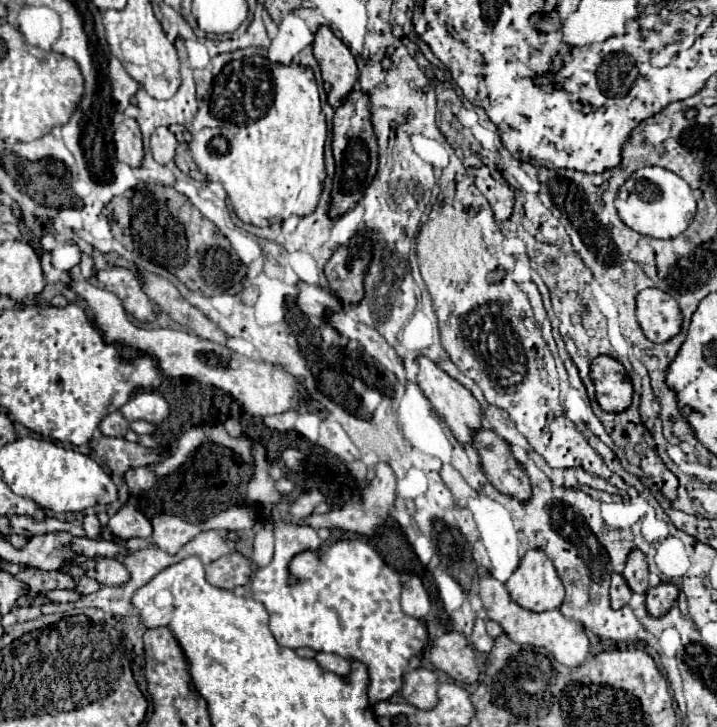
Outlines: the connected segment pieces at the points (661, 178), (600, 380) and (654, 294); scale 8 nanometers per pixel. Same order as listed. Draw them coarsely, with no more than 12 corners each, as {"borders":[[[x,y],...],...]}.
{"borders":[[[641,167],[615,209],[633,231],[673,239],[693,221],[691,187],[663,167]],[[609,355],[591,361],[589,377],[603,411],[631,405],[633,387]],[[661,289],[635,297],[645,337],[663,343],[681,329],[681,311]]]}

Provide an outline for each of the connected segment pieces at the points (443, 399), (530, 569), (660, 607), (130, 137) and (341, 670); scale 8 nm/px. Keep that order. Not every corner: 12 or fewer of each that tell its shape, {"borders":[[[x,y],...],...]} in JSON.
{"borders":[[[431,359],[417,385],[461,445],[473,443],[477,399]],[[539,549],[523,555],[505,587],[529,611],[557,609],[565,589]],[[661,583],[647,591],[647,613],[663,617],[677,601],[677,587]],[[125,117],[117,125],[117,159],[139,167],[143,141],[137,121]],[[317,653],[323,669],[337,675],[349,673],[349,663],[333,653]]]}

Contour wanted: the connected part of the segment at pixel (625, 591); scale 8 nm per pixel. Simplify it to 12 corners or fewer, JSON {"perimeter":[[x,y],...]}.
{"perimeter":[[611,575],[611,607],[625,607],[631,589],[623,575]]}

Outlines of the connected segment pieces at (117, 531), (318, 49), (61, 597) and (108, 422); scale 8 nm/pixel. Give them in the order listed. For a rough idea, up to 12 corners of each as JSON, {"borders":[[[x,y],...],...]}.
{"borders":[[[131,499],[109,519],[115,537],[147,539],[151,521]],[[325,25],[313,53],[327,103],[337,109],[357,83],[349,47]],[[49,591],[43,597],[57,601],[69,603],[77,601],[83,595],[77,591]],[[113,411],[99,423],[109,437],[125,437],[129,421]]]}

